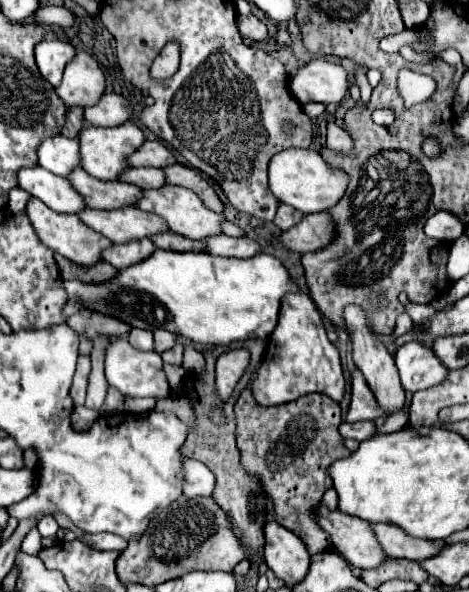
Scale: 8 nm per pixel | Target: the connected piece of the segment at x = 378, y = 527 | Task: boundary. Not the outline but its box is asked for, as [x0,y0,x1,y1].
[370,524,444,562]

